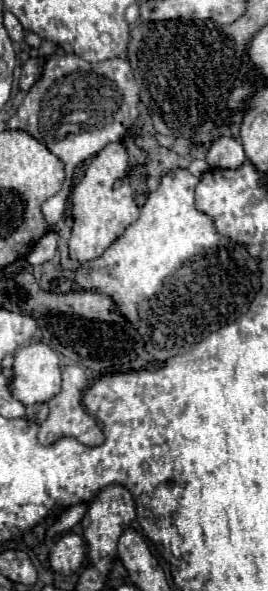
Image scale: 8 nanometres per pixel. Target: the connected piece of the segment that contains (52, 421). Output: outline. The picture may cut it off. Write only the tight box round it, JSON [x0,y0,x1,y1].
[38,364,104,446]

